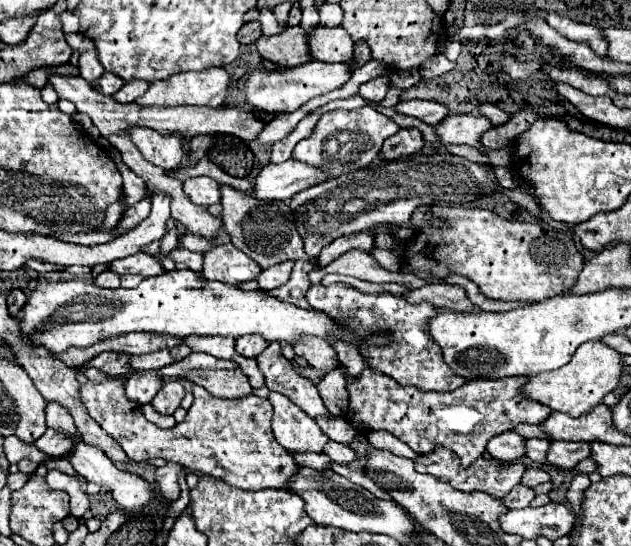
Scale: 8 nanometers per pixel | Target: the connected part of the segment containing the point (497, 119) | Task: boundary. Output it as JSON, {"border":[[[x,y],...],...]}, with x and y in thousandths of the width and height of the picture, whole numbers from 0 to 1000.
{"border":[[[761,187],[761,190],[758,190],[758,201],[761,201],[764,212],[770,212],[770,216],[780,223],[780,231],[799,227],[799,223],[805,220],[805,209],[802,209],[799,201],[792,201],[789,194],[777,190],[777,187]]]}

